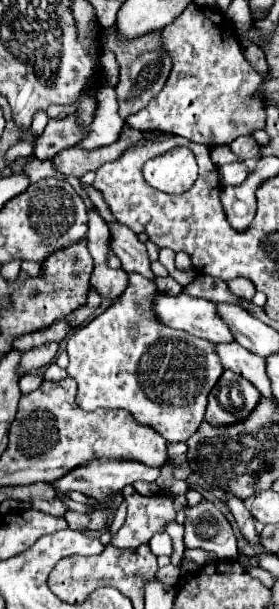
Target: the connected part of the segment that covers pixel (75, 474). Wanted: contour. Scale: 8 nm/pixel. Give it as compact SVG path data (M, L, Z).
M90 461L84 467L72 469L66 477L52 483L62 493L80 491L90 497L98 497L100 501L114 501L122 495L126 485L134 481L154 483L158 479L160 469L138 465L138 461Z

